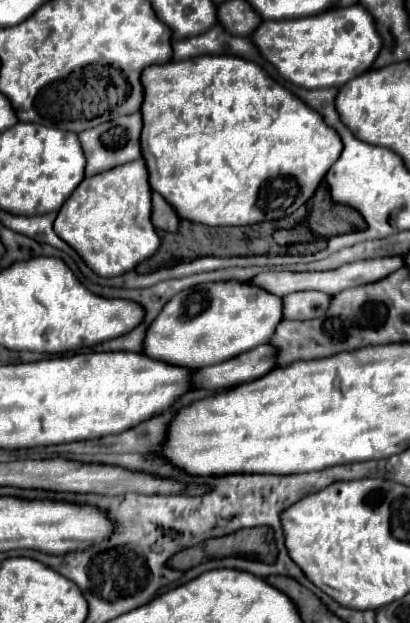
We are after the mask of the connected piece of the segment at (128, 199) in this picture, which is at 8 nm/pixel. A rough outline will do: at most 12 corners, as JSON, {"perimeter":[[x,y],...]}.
{"perimeter":[[144,160],[84,178],[54,232],[102,278],[150,258]]}

